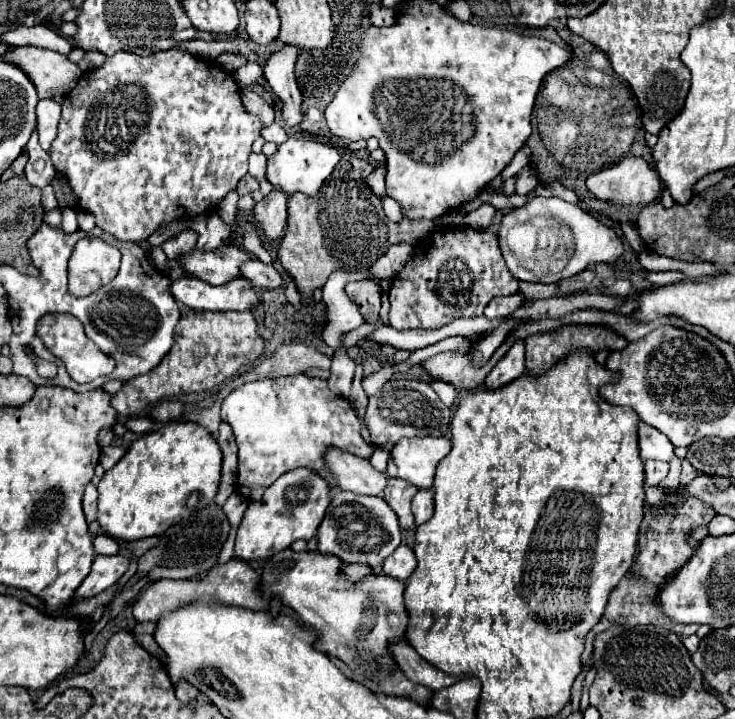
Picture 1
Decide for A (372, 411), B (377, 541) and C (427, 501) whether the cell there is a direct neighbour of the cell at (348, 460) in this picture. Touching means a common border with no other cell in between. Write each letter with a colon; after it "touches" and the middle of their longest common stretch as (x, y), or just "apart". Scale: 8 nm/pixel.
A: apart
B: touches (359, 493)
C: apart

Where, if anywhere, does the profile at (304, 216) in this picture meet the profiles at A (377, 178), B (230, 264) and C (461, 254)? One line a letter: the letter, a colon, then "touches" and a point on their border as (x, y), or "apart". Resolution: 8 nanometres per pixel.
A: touches (370, 187)
B: apart
C: touches (425, 237)

